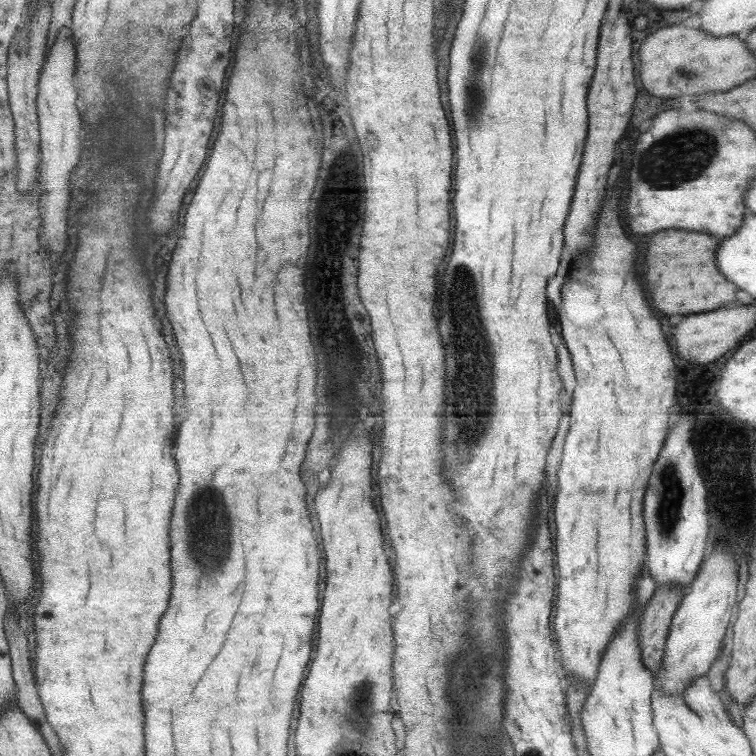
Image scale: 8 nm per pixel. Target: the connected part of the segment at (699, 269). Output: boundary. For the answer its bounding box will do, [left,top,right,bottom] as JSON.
[642,230,736,316]

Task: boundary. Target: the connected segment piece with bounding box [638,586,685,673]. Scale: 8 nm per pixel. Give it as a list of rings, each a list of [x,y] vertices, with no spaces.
[[[657,587],[652,599],[646,603],[640,615],[638,642],[644,666],[656,673],[660,668],[666,651],[666,639],[670,625],[684,595],[684,588]]]

